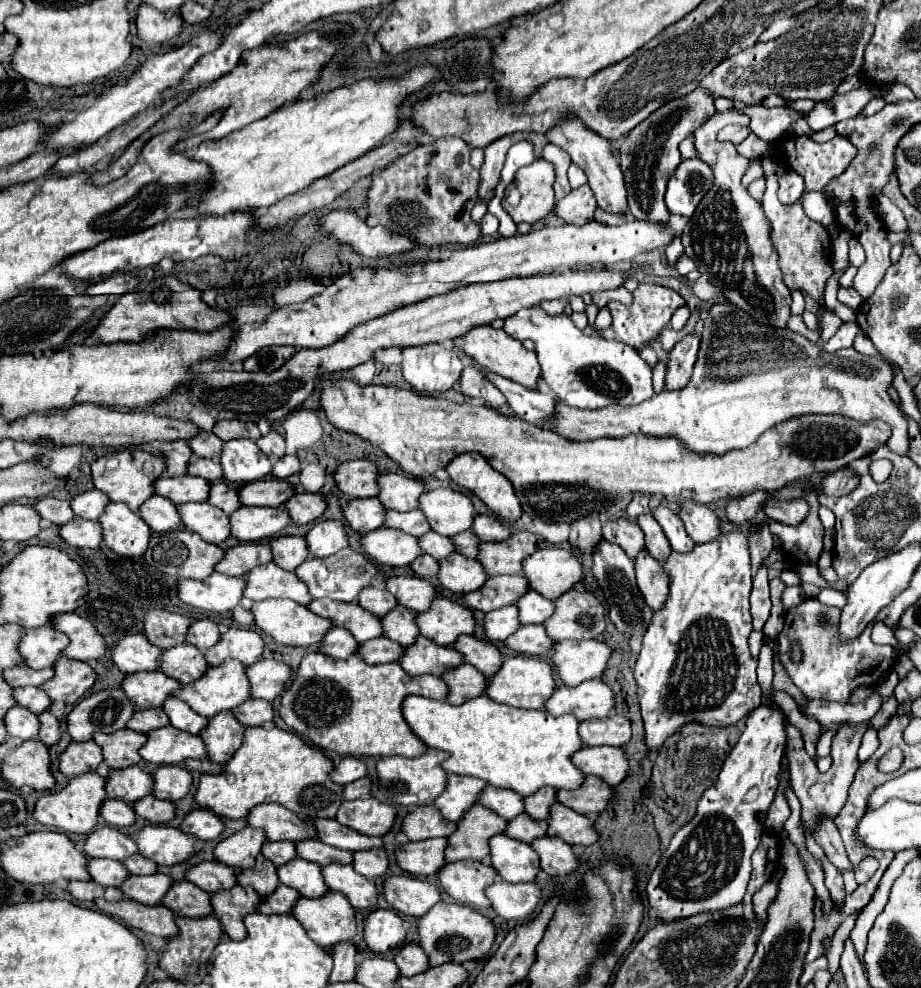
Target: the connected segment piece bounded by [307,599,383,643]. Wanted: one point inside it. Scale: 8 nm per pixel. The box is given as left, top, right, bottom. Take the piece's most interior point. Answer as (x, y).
(350, 616)

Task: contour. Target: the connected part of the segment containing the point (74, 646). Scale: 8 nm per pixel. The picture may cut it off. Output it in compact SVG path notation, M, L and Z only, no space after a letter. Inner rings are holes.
M59 613L53 615L51 627L63 631L71 643L63 649L63 655L77 661L91 661L105 653L105 641L95 631L93 623L75 615L75 613Z

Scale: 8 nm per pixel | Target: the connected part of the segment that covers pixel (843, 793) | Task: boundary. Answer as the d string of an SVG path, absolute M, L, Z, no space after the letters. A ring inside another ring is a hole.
M845 721L835 737L833 737L831 746L831 758L833 759L831 769L827 773L819 773L815 767L815 761L807 755L807 751L803 749L803 739L801 739L801 731L797 727L793 727L791 723L787 723L787 753L789 753L789 765L791 765L791 785L795 795L801 801L801 819L805 821L805 827L809 831L813 831L815 821L819 817L835 817L839 813L839 809L843 807L843 803L847 801L847 791L853 783L853 777L859 769L859 761L857 761L857 749L861 745L861 737L867 731L869 723L851 723Z

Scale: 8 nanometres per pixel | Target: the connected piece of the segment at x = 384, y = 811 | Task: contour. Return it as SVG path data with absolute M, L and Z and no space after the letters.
M363 797L355 801L343 801L335 819L353 831L359 831L361 835L383 837L393 825L395 809L375 801L373 797Z

